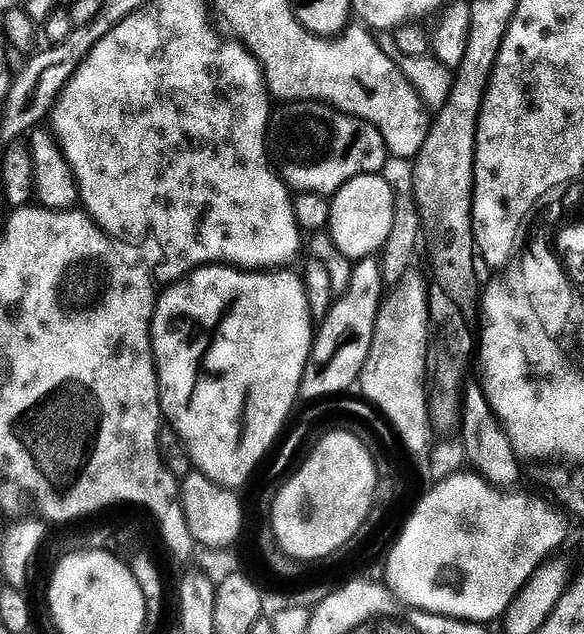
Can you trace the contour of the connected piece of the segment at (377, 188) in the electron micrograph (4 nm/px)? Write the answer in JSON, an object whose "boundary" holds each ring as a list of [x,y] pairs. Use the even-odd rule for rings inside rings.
{"boundary":[[[361,174],[338,189],[330,202],[328,233],[336,248],[351,260],[377,255],[392,232],[394,192],[381,174]]]}

